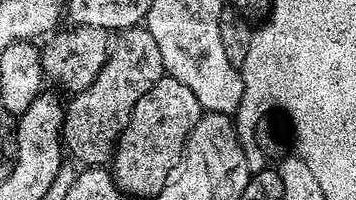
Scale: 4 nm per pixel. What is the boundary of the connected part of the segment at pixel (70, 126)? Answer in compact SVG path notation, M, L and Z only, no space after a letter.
M145 25L118 30L109 48L109 56L106 57L105 64L99 69L95 79L85 89L76 92L70 98L73 99L70 103L68 100L65 107L65 123L61 127L64 150L68 154L70 151L85 167L108 164L113 158L119 137L131 117L131 109L135 109L135 101L139 101L139 97L143 97L143 93L147 93L147 89L151 89L151 85L155 85L155 81L159 81L165 74L159 48Z

